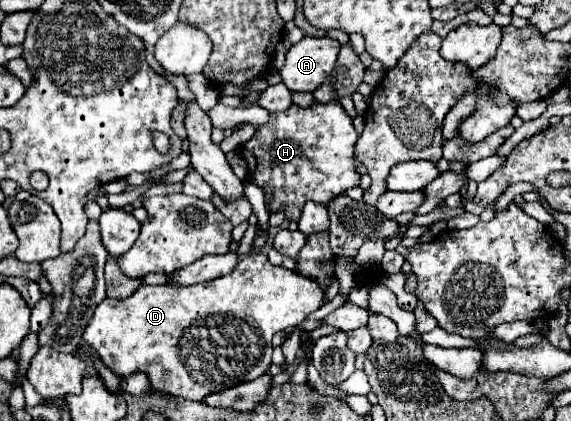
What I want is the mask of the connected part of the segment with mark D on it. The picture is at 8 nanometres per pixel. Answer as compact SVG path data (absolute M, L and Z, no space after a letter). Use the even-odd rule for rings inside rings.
M252 252L248 256L244 256L236 268L218 278L218 280L210 280L210 282L204 282L204 284L194 284L194 286L186 286L186 288L172 288L172 286L140 286L130 298L126 300L114 300L114 298L104 298L100 304L98 304L98 310L94 312L94 318L90 320L90 324L86 326L84 330L84 342L94 348L100 356L100 360L114 372L114 374L120 374L120 376L128 376L128 374L136 374L136 372L144 372L148 376L150 382L154 382L152 388L156 390L162 390L162 392L172 392L174 394L174 378L186 378L186 386L194 386L194 382L190 382L190 374L194 374L194 370L198 370L198 402L208 396L208 394L214 394L214 392L220 392L220 390L226 390L226 388L232 388L234 384L240 384L240 382L248 382L248 380L254 380L258 376L262 376L268 366L272 364L272 336L278 332L278 330L286 330L286 328L294 328L296 324L300 324L302 320L306 320L306 316L314 310L318 310L320 306L324 306L328 300L326 300L326 294L324 290L320 288L320 284L312 278L306 278L294 270L288 270L284 266L274 266L270 264L268 256L266 254L260 254L260 252Z

